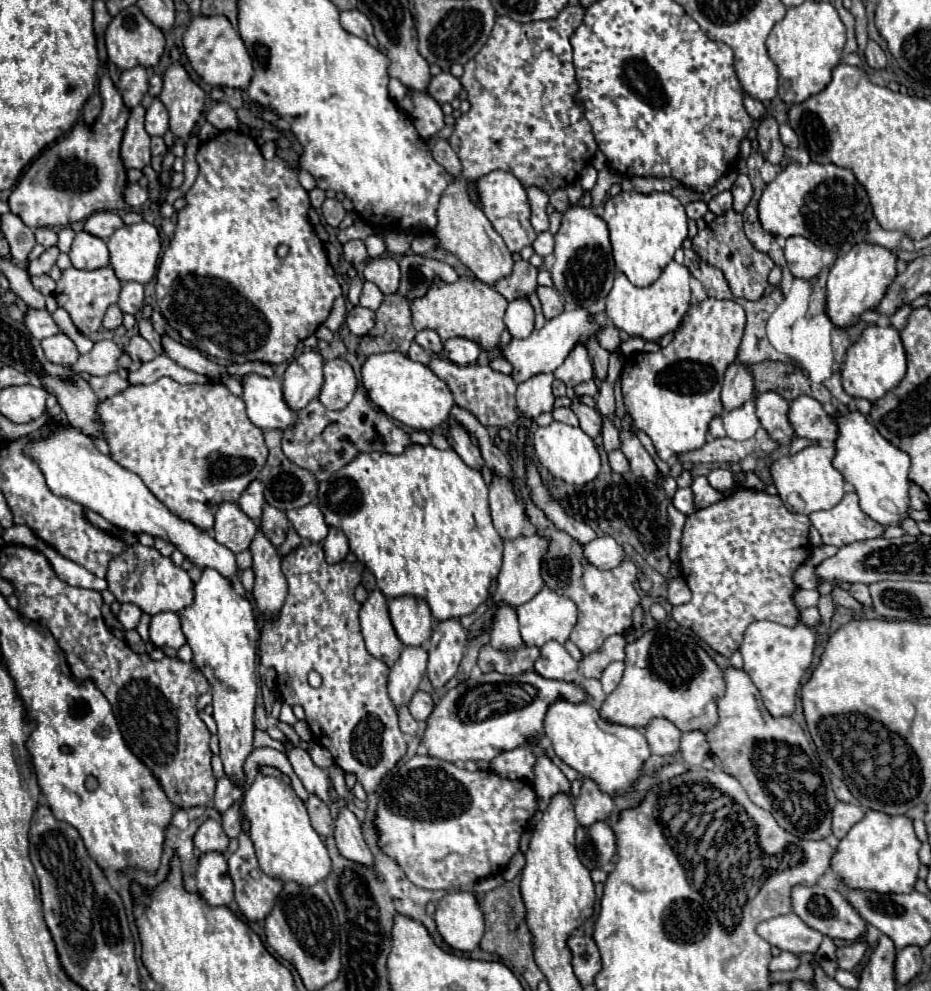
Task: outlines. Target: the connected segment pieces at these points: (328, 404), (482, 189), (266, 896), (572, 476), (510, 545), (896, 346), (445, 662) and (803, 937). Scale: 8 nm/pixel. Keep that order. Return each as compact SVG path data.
M342 359L324 363L324 385L320 391L320 403L326 409L344 409L358 387L352 367Z
M492 171L476 179L476 193L484 215L488 217L496 233L504 239L510 253L518 253L522 251L522 247L532 245L532 241L536 239L536 231L530 225L530 205L526 199L526 189L514 175L506 171Z
M246 833L238 835L238 843L240 847L236 853L228 857L230 877L236 887L236 901L246 919L262 921L270 913L284 883L282 879L268 877L260 871L254 849L250 849L250 837Z
M552 421L550 425L536 429L532 443L534 443L534 451L536 451L538 461L554 477L558 477L566 483L572 483L572 485L590 483L600 471L600 455L596 451L596 445L580 427L570 427L570 425Z
M538 533L522 535L522 537L518 537L518 539L504 541L502 569L500 569L500 575L498 575L498 589L496 589L496 593L494 593L492 607L486 611L484 617L480 617L480 619L474 623L474 627L470 629L470 635L478 635L480 629L490 623L490 615L492 615L492 609L494 609L496 603L506 601L508 605L512 605L512 607L516 609L516 607L520 607L522 603L530 601L530 599L544 587L540 569L542 569L542 561L544 561L544 555L546 555L548 547L550 547L550 539L546 539L546 537L538 535Z
M870 325L862 331L858 341L848 347L842 369L842 387L852 397L864 397L868 401L880 399L886 391L894 389L906 373L906 351L900 333L894 327Z
M458 619L438 621L428 647L428 677L434 687L450 681L458 669L468 643L468 631Z
M788 913L774 919L768 919L756 927L758 935L766 939L770 945L776 945L782 951L790 951L794 955L800 953L816 953L822 943L822 933L808 927L798 915Z

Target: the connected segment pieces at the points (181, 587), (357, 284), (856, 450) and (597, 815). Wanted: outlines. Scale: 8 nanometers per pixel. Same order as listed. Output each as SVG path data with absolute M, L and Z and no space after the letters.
M140 543L126 545L126 549L112 557L106 573L108 589L120 603L134 603L144 613L156 615L162 611L180 613L194 599L194 585L188 573L174 565L170 557L164 557L156 547L144 547Z
M350 267L348 277L350 277L350 287L348 290L347 300L350 301L353 306L356 306L358 305L360 291L362 291L362 279L358 277L358 273L356 273L356 269L354 269L354 267Z
M858 409L854 411L836 411L834 423L838 425L838 437L834 441L836 455L834 467L850 481L860 497L860 507L866 515L882 525L898 523L906 517L906 509L910 505L908 499L908 471L910 471L910 457L886 441L878 429L872 425L868 415L862 415Z
M590 777L582 781L582 791L574 801L574 805L576 805L576 819L582 827L588 827L590 823L596 821L604 821L614 811L612 797L608 793L602 793L598 783L594 783Z

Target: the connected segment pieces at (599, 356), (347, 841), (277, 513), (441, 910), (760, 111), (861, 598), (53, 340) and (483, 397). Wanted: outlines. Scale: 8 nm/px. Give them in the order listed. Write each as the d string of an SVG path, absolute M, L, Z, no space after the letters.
M596 337L586 339L586 349L588 349L590 357L592 357L596 377L598 377L598 379L604 379L604 377L606 377L606 369L608 369L608 359L610 359L610 353L598 345Z
M340 807L340 811L338 811L338 817L334 821L334 837L336 837L336 845L338 845L340 853L346 859L352 859L352 861L364 863L364 865L372 865L372 853L368 851L368 847L362 839L360 821L346 807Z
M266 505L264 507L264 513L262 513L262 531L264 535L276 545L280 547L286 539L286 531L288 531L288 517L284 511L272 507L272 505Z
M454 891L442 897L434 919L444 941L458 951L472 951L484 935L484 915L472 891Z
M744 93L744 107L746 107L746 111L750 113L750 117L752 119L762 119L764 117L764 113L766 113L766 107L764 107L764 103L760 103L760 101L756 101L756 99L752 99L750 95L746 95Z
M852 583L850 585L850 595L862 605L872 605L872 599L870 599L870 593L868 593L868 585L864 585L864 583Z
M56 333L52 337L42 339L42 349L46 353L46 357L52 363L60 363L60 365L70 365L78 359L78 349L72 343L72 339L64 333Z
M432 358L428 367L450 387L454 395L458 395L458 405L474 413L482 425L510 427L522 419L516 409L516 383L510 379L510 375L496 373L490 367L482 367L478 363L460 367L452 361L440 358Z

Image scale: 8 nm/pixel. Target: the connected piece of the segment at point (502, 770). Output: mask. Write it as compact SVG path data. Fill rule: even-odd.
M516 747L510 751L502 751L490 761L490 771L506 777L506 779L532 779L534 755L528 747Z

